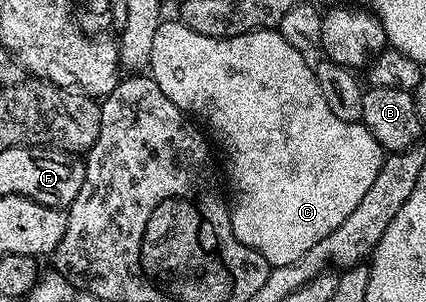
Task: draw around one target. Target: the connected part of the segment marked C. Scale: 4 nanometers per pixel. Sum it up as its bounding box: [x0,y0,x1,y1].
[149,18,385,268]

